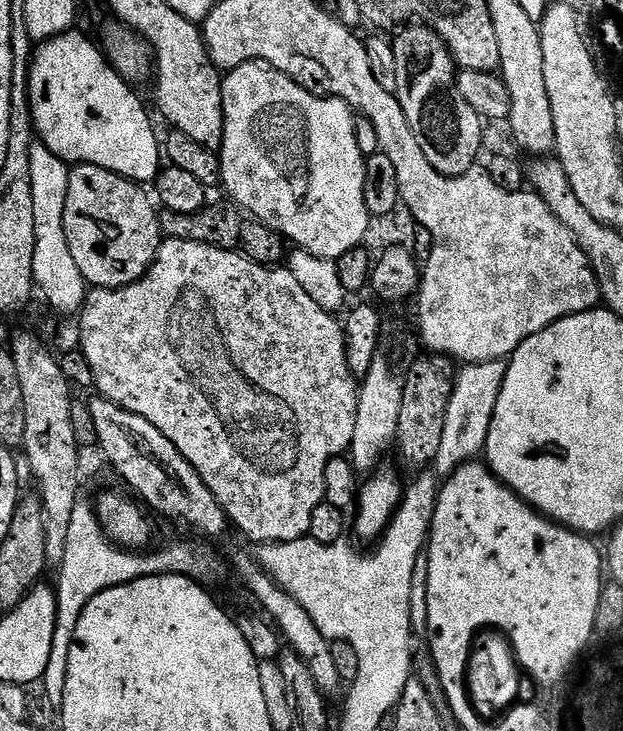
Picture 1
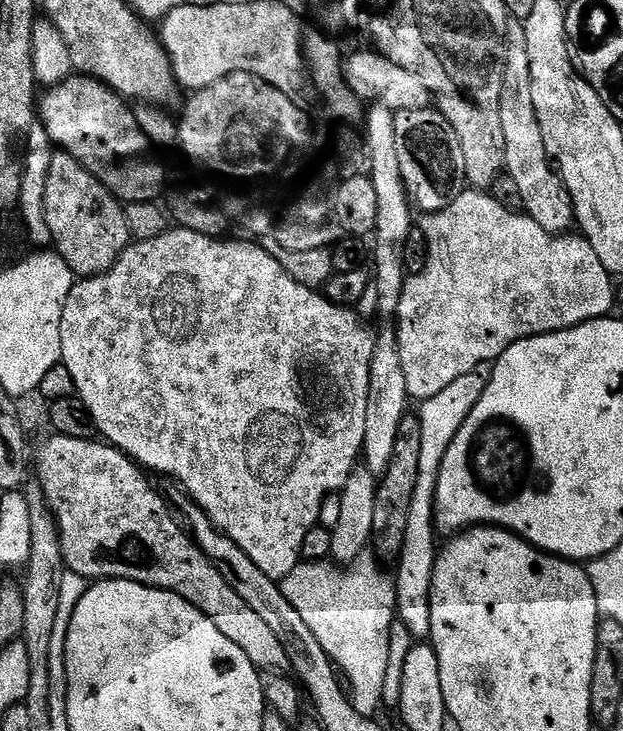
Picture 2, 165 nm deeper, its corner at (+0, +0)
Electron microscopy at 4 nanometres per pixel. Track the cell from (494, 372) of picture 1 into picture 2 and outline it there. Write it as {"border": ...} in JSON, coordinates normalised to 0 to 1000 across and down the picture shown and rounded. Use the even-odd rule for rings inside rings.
{"border":[[[770,512],[743,514],[735,523],[722,523],[709,539],[697,539],[697,544],[679,549],[673,554],[671,573],[674,598],[677,599],[677,621],[673,627],[671,665],[665,670],[665,687],[658,687],[658,714],[652,718],[652,741],[645,741],[645,752],[634,767],[632,798],[636,800],[636,832],[639,845],[647,852],[663,877],[681,878],[692,871],[690,829],[693,828],[693,798],[697,796],[697,774],[703,759],[700,744],[700,661],[705,657],[706,639],[716,627],[719,611],[774,544],[780,529],[778,516]]]}

